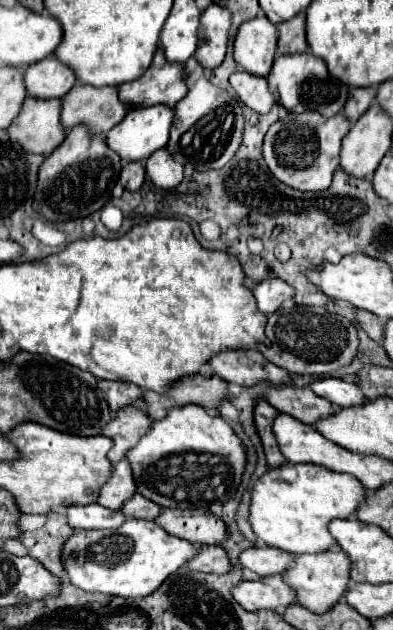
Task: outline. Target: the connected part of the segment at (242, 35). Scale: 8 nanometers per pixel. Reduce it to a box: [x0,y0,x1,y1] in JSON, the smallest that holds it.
[233,18,277,76]

